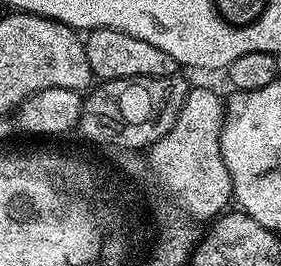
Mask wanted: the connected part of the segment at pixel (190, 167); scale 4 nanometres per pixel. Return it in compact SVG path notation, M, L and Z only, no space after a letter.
M190 88L171 131L167 131L163 139L159 139L147 150L150 163L157 168L157 173L165 184L164 192L174 202L182 201L185 204L184 212L190 218L216 218L228 206L225 204L233 201L231 175L221 154L221 128L224 122L223 97L213 89Z

